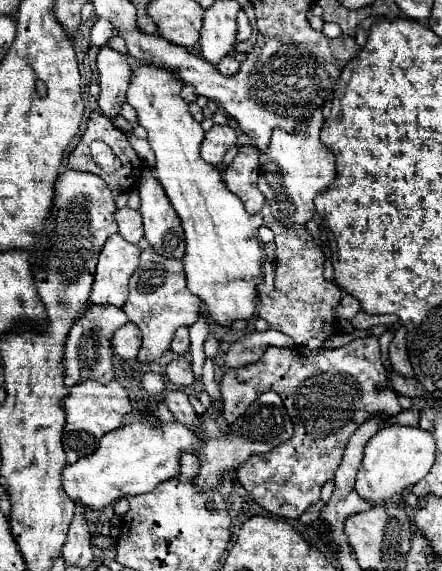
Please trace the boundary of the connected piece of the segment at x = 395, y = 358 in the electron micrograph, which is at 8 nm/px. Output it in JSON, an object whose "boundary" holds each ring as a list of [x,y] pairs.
{"boundary":[[[399,327],[389,343],[389,361],[395,367],[397,373],[405,373],[405,377],[413,377],[413,367],[407,357],[407,347],[405,347],[405,329]]]}

